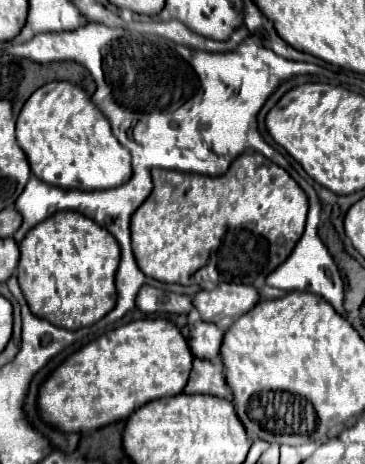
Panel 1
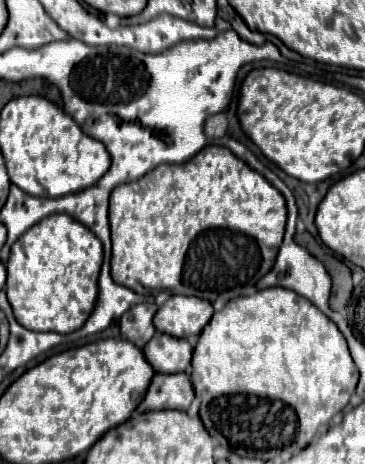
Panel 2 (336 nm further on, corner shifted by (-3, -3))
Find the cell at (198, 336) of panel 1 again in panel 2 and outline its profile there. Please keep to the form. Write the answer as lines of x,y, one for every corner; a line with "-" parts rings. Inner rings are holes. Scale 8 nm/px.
157,332
143,348
143,354
155,372
187,372
191,366
193,346
187,340
175,340

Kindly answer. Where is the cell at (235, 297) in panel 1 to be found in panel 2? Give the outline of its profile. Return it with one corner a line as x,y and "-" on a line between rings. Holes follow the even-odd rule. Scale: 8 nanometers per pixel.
171,296
153,318
155,330
169,334
173,338
183,338
195,346
205,328
211,320
213,308
207,300
199,300
193,296

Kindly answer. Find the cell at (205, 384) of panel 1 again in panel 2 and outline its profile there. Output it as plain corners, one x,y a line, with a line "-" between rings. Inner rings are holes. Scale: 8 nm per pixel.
187,372
155,374
145,392
145,412
149,410
187,410
193,402
193,384

